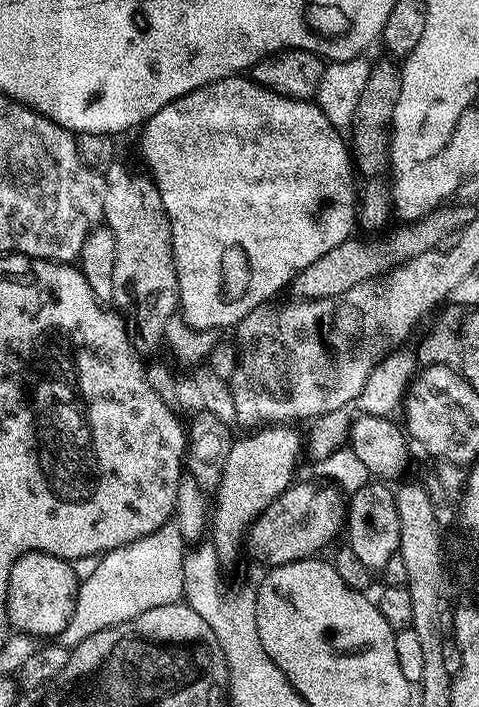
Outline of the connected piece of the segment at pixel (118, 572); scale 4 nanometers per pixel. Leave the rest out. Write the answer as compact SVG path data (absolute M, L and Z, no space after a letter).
M175 522L163 524L158 530L146 534L120 548L105 552L95 561L96 569L88 577L81 579L76 594L76 604L72 616L62 629L62 640L65 645L81 644L87 636L103 628L126 622L138 614L146 614L146 610L154 610L154 606L175 604L183 597L184 592L184 533Z

